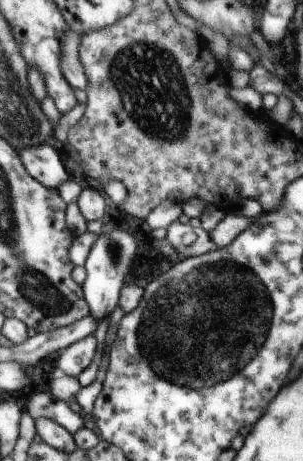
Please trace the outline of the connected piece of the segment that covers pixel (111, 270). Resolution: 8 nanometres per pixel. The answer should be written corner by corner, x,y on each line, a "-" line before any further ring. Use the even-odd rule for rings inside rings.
107,222
104,231
94,238
91,242
88,256
84,261
87,277
82,284
85,299
88,299
88,306
91,307
89,315
97,319
99,325
105,319
111,317
115,307
118,305
121,289
125,285
129,265
137,251
137,241
135,235
131,235
128,231
112,226
112,222

